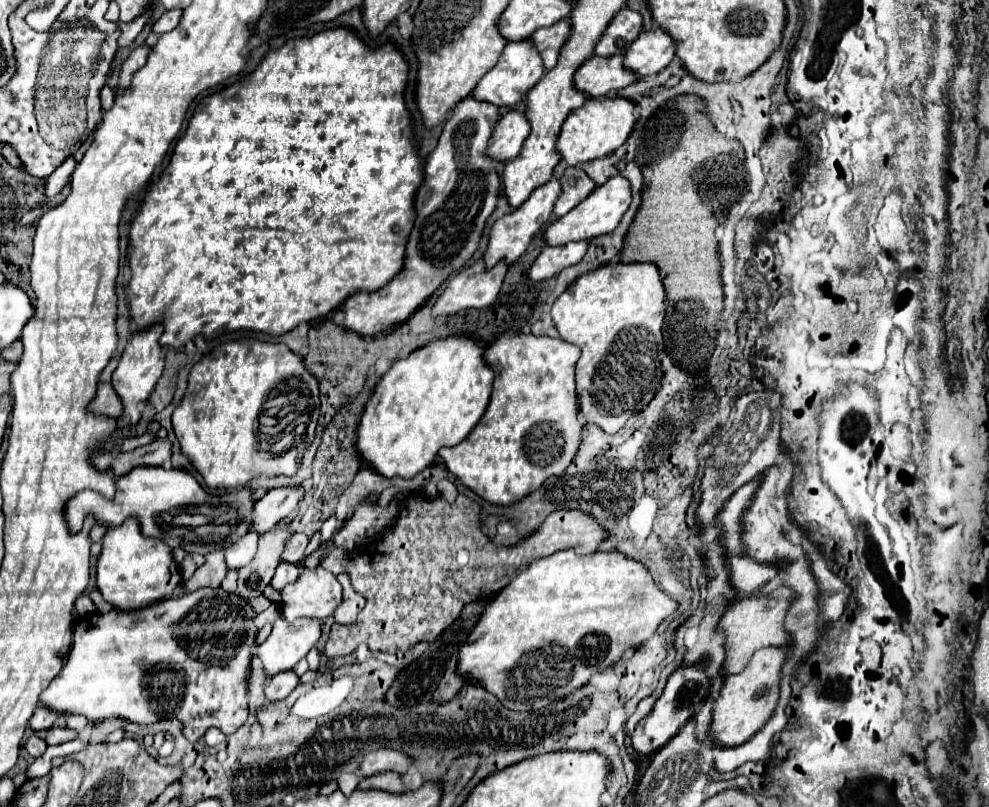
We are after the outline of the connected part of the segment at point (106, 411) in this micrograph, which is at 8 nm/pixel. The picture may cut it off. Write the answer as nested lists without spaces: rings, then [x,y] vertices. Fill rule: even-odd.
[[[99,384],[95,398],[89,402],[89,412],[109,418],[117,418],[117,414],[121,414],[121,400],[117,398],[111,384]]]

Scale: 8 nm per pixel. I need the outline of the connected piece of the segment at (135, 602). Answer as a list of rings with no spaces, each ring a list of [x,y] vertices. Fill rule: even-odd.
[[[137,518],[125,520],[121,526],[109,528],[103,536],[103,550],[97,560],[97,588],[107,602],[121,610],[137,610],[157,600],[169,598],[181,582],[181,570],[173,560],[173,550],[161,542],[141,534]]]

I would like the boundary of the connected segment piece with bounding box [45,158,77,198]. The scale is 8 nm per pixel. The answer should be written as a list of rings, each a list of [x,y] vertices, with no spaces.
[[[67,158],[53,174],[49,174],[49,176],[45,178],[45,196],[47,196],[47,198],[51,198],[51,196],[55,196],[55,194],[61,192],[61,188],[67,184],[69,176],[73,174],[75,166],[77,166],[75,160],[73,160],[73,158]]]

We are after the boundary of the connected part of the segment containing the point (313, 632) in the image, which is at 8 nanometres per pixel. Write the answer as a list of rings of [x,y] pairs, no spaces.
[[[279,618],[273,624],[269,638],[257,648],[257,658],[261,660],[265,676],[273,678],[279,672],[291,670],[317,644],[319,636],[321,622],[317,620],[299,618],[289,624]]]

